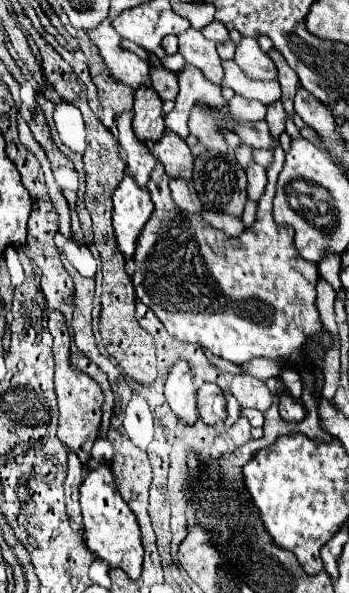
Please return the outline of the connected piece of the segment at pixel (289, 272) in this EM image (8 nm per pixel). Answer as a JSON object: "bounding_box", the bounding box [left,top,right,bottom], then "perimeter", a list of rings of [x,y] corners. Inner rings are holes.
{"bounding_box":[134,145,328,367],"perimeter":[[[280,145],[274,149],[274,163],[268,167],[268,187],[264,199],[258,203],[258,215],[252,227],[248,227],[238,237],[228,237],[212,225],[204,223],[200,215],[186,215],[178,211],[172,203],[168,177],[154,175],[150,179],[150,197],[154,203],[154,213],[148,219],[142,235],[138,237],[136,247],[136,273],[134,273],[134,291],[136,297],[148,305],[156,317],[164,323],[168,333],[184,343],[196,343],[206,351],[212,351],[216,357],[242,365],[254,357],[264,359],[284,359],[288,367],[312,367],[312,363],[302,355],[304,343],[308,339],[328,341],[320,325],[316,311],[316,281],[318,265],[302,259],[294,245],[294,231],[290,227],[276,227],[272,219],[272,199],[276,189],[278,173],[282,171],[284,151]]]}

